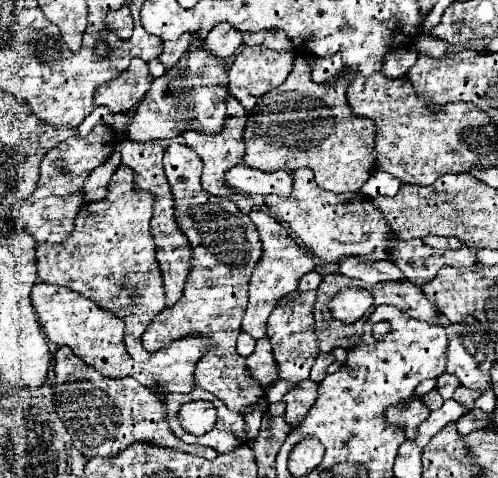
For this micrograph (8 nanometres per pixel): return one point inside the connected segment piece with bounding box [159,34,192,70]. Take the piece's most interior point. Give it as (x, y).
(173, 51)

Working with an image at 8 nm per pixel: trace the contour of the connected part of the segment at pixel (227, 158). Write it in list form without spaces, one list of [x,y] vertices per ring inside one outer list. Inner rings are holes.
[[[227,96],[225,98],[225,104],[227,104],[227,118],[225,118],[225,124],[223,124],[223,130],[217,132],[217,134],[203,134],[203,132],[197,132],[197,130],[185,130],[183,132],[183,140],[187,146],[191,146],[201,158],[203,158],[203,174],[201,174],[201,184],[207,192],[215,194],[215,196],[229,196],[229,198],[235,198],[235,202],[239,204],[239,208],[243,208],[245,212],[249,212],[253,206],[249,198],[245,196],[239,196],[235,190],[231,190],[225,182],[225,172],[235,166],[235,164],[241,164],[241,156],[243,156],[243,126],[245,126],[245,120],[247,120],[247,110],[241,106],[241,102],[237,102],[235,96]]]

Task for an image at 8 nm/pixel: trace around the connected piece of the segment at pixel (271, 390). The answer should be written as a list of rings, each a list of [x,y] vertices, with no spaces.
[[[278,380],[273,385],[266,387],[264,393],[270,403],[275,403],[281,401],[284,395],[289,392],[289,390],[293,389],[294,386],[294,384],[286,380]]]

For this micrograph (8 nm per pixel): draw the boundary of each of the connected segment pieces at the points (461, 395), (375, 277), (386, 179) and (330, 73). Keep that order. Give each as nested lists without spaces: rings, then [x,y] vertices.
[[[459,386],[459,388],[455,390],[453,398],[455,398],[455,400],[459,400],[459,402],[463,402],[463,404],[465,404],[465,410],[469,410],[469,408],[473,408],[473,402],[481,396],[479,392],[481,392],[481,390],[471,390],[471,388]]]
[[[349,256],[349,258],[341,258],[337,266],[341,274],[363,280],[367,284],[403,278],[401,270],[391,260],[371,260],[371,258],[359,258],[359,256],[351,258]]]
[[[373,172],[369,176],[369,180],[359,188],[359,194],[363,194],[365,198],[377,198],[377,196],[395,196],[399,190],[401,182],[387,174],[387,172]]]
[[[338,52],[333,54],[331,58],[319,58],[319,60],[315,62],[315,70],[313,70],[311,76],[313,76],[315,82],[325,84],[327,80],[339,76],[339,72],[345,70],[343,66],[345,66],[345,64],[343,64],[342,55]]]

